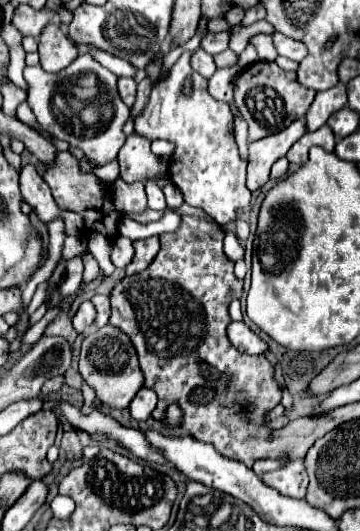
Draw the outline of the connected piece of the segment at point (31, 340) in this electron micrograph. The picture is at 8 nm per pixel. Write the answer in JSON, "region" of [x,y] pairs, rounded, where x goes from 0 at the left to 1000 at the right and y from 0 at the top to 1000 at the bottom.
{"region":[[[144,578],[131,584],[131,589],[119,595],[119,599],[67,627],[61,635],[61,648],[97,648],[117,635],[125,616],[131,616],[131,612],[158,595],[161,588],[164,578]]]}

